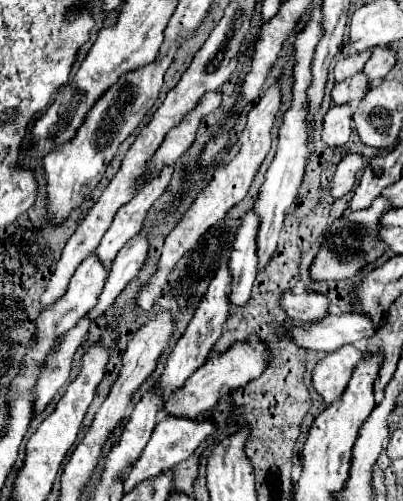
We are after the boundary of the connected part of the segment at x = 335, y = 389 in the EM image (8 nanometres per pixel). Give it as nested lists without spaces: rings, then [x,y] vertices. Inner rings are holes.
[[[346,345],[318,361],[312,373],[312,383],[326,405],[342,397],[354,369],[358,367],[358,363],[362,363],[362,359],[366,359],[366,353],[362,353],[354,345]]]

